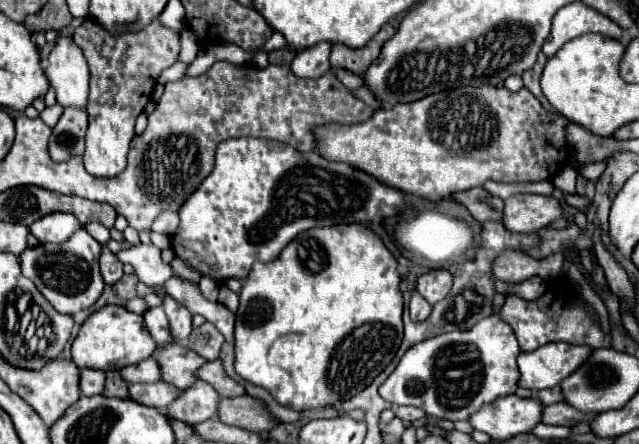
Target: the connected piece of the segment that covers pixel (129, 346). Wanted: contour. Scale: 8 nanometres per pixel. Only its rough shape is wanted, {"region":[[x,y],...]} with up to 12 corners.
{"region":[[94,312],[72,342],[78,368],[124,368],[156,350],[144,318]]}

